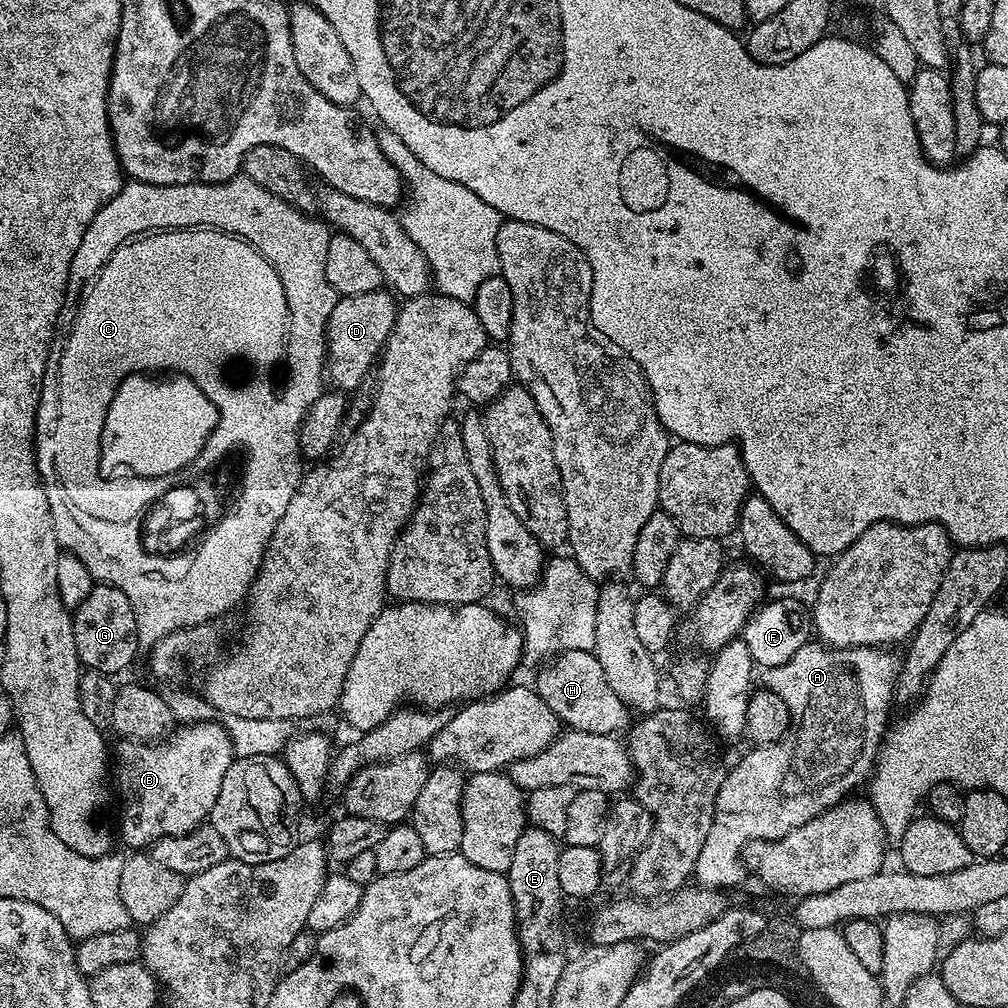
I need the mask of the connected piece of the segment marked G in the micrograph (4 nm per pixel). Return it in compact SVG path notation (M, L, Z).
M97 583L90 594L86 594L86 602L79 604L71 617L78 658L85 669L93 668L99 672L117 674L116 672L131 666L140 643L134 610L130 606L130 598L126 598L122 589L112 584Z

